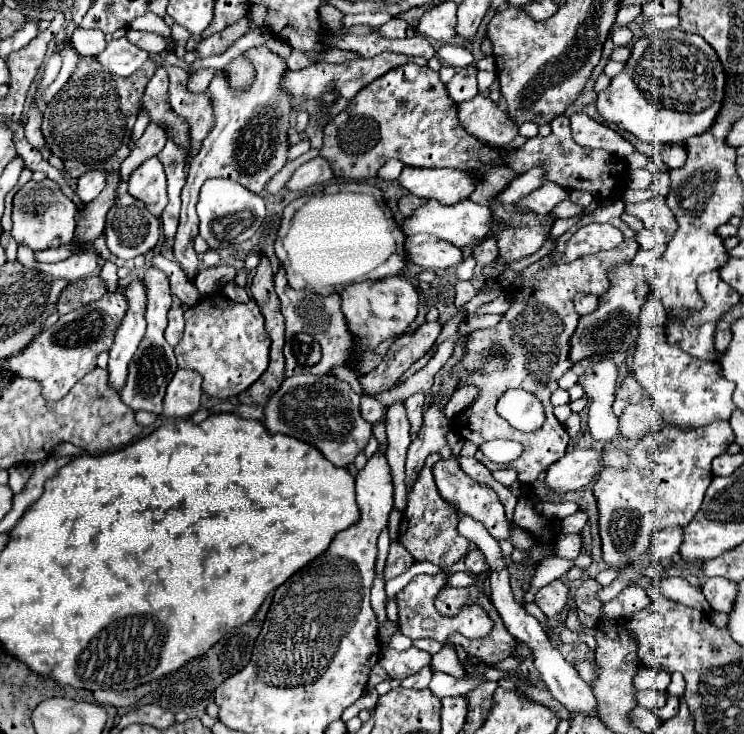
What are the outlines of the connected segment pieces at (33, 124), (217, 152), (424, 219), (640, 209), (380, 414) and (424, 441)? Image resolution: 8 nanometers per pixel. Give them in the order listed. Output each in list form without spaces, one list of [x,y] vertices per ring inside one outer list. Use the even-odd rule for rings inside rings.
[[[31,103],[25,123],[25,137],[33,147],[45,147],[43,135],[41,135],[41,111]]]
[[[265,45],[253,47],[247,51],[249,59],[253,59],[253,67],[257,69],[257,77],[253,89],[245,93],[229,93],[225,89],[225,81],[221,77],[213,77],[207,93],[213,105],[215,123],[211,133],[205,137],[203,147],[197,157],[189,163],[189,173],[185,187],[181,191],[181,217],[179,229],[173,243],[173,257],[179,261],[181,269],[193,279],[199,271],[199,259],[193,249],[193,239],[197,237],[199,219],[195,213],[199,189],[207,179],[223,177],[241,183],[245,189],[253,193],[261,193],[265,183],[283,169],[287,163],[287,149],[289,149],[289,127],[293,117],[293,97],[283,91],[281,81],[287,71],[287,63],[277,53],[269,51]]]
[[[425,201],[417,213],[413,213],[411,217],[407,217],[399,229],[405,233],[405,235],[415,235],[415,233],[431,233],[431,235],[437,235],[439,239],[443,241],[449,241],[453,243],[455,247],[475,247],[477,243],[483,241],[483,237],[487,235],[489,231],[489,221],[491,221],[491,211],[489,207],[483,207],[483,205],[477,205],[473,201],[459,201],[457,205],[451,205],[451,207],[443,207],[443,205],[437,205],[437,201]]]
[[[655,195],[645,203],[635,203],[635,205],[627,205],[625,211],[629,215],[635,215],[637,219],[643,221],[645,229],[661,229],[665,231],[667,239],[673,237],[675,229],[677,229],[677,221],[673,217],[673,211],[665,205],[665,197]]]
[[[365,397],[361,401],[361,415],[369,421],[369,423],[385,423],[387,415],[387,407],[379,401],[379,399],[369,399]]]
[[[429,407],[423,415],[423,427],[419,431],[419,437],[411,441],[407,449],[407,461],[405,461],[405,487],[407,493],[411,491],[413,483],[419,477],[419,471],[425,465],[425,459],[429,453],[439,451],[443,459],[453,459],[453,453],[445,441],[445,437],[452,430],[452,420],[445,417],[441,407]]]

